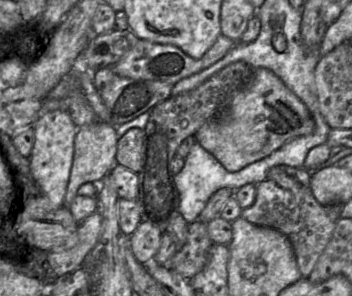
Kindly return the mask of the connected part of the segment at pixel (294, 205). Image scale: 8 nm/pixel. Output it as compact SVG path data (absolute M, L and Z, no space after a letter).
M270 180L256 185L255 201L250 207L242 209L240 217L254 225L274 228L286 235L293 246L303 278L308 278L311 274L330 241L336 224L328 216L325 207L314 198L310 187L287 190Z

